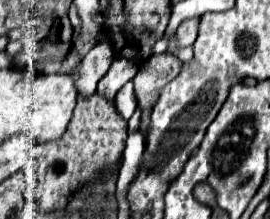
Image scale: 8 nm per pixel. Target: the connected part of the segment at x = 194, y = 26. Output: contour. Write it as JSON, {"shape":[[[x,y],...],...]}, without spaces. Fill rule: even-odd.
{"shape":[[[192,18],[186,24],[180,24],[180,28],[176,32],[176,38],[178,38],[180,48],[194,44],[194,40],[198,36],[198,22],[200,22],[200,18]]]}

